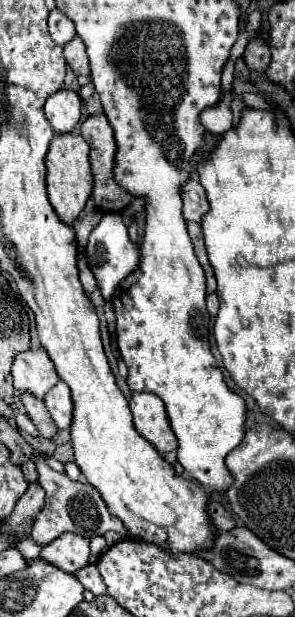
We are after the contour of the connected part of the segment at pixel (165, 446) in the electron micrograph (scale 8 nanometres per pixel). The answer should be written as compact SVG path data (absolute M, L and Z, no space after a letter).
M132 393L130 411L134 415L136 431L150 441L160 455L176 449L174 433L164 411L164 403L152 393Z

